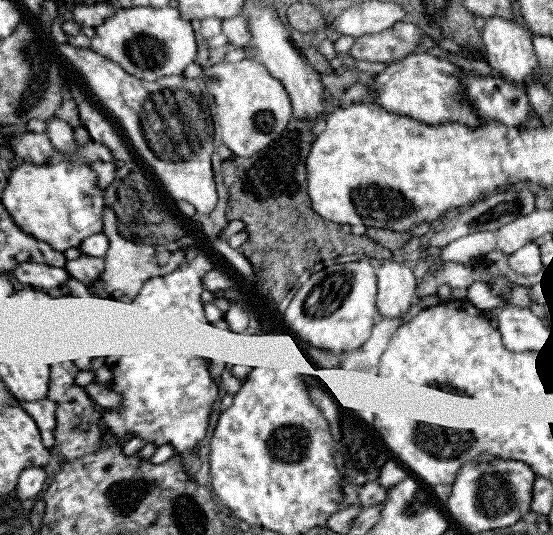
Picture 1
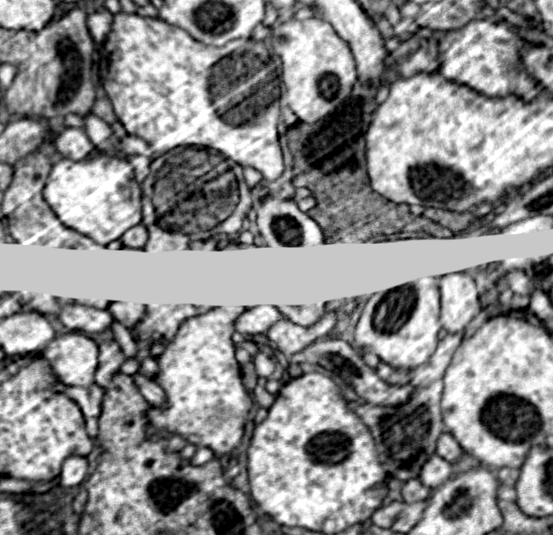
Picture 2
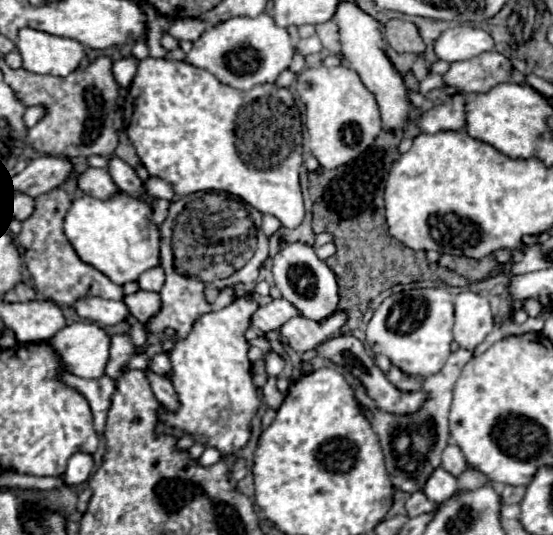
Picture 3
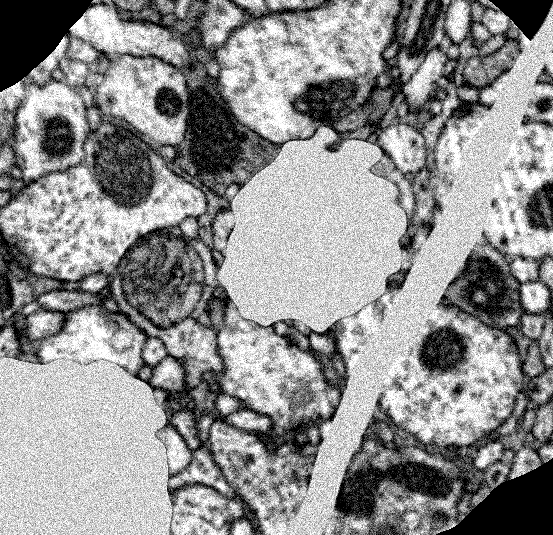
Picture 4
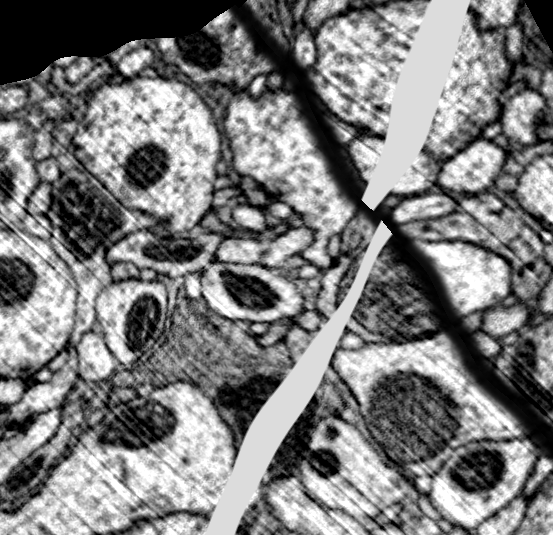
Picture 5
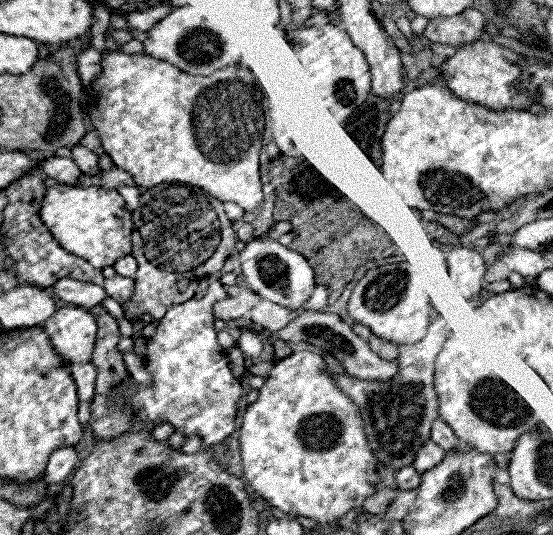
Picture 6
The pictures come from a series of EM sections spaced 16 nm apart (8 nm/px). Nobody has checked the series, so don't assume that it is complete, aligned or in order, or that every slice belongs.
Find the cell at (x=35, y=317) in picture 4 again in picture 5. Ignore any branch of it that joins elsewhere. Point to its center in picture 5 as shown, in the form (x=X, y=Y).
(x=501, y=321)

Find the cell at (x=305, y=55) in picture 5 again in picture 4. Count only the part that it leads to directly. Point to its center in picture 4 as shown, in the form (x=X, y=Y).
(x=245, y=533)

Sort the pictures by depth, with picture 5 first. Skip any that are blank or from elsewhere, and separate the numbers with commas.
5, 6, 1, 2, 3, 4

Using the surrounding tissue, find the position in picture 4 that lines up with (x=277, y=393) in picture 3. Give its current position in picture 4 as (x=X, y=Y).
(x=325, y=338)

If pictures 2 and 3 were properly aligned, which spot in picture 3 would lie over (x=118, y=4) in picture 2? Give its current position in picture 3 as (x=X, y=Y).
(x=145, y=49)

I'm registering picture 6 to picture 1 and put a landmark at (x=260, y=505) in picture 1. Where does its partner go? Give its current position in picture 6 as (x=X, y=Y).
(x=294, y=493)

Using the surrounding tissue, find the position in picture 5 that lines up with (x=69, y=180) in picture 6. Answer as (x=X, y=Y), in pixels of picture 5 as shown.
(x=490, y=314)

